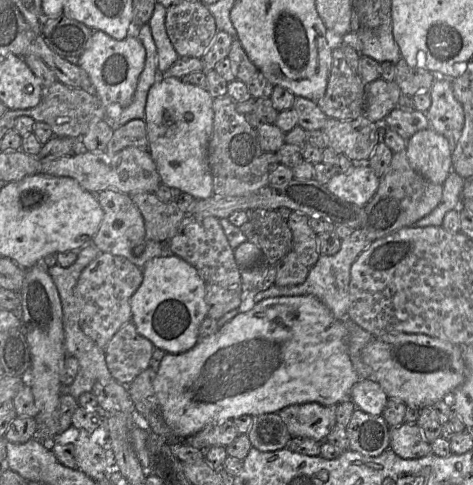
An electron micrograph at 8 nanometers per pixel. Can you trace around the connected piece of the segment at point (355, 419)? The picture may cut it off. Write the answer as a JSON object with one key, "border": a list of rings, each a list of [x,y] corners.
{"border":[[[356,408],[346,426],[349,450],[364,456],[379,456],[390,450],[390,429],[382,415],[371,415]]]}

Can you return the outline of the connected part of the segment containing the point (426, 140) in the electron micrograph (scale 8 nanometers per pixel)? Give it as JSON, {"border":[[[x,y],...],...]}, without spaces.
{"border":[[[431,127],[410,137],[405,150],[412,168],[434,184],[443,185],[453,170],[452,149],[448,140]]]}

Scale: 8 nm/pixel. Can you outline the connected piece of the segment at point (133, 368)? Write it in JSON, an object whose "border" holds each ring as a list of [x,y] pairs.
{"border":[[[129,322],[104,348],[107,367],[117,382],[128,385],[138,374],[150,368],[154,349],[152,342],[140,335],[135,325]]]}

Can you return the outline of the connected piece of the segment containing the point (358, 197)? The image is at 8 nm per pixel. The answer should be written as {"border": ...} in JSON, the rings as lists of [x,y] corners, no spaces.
{"border":[[[354,163],[347,172],[335,174],[326,187],[339,199],[365,207],[375,195],[379,183],[380,178],[366,163]]]}

